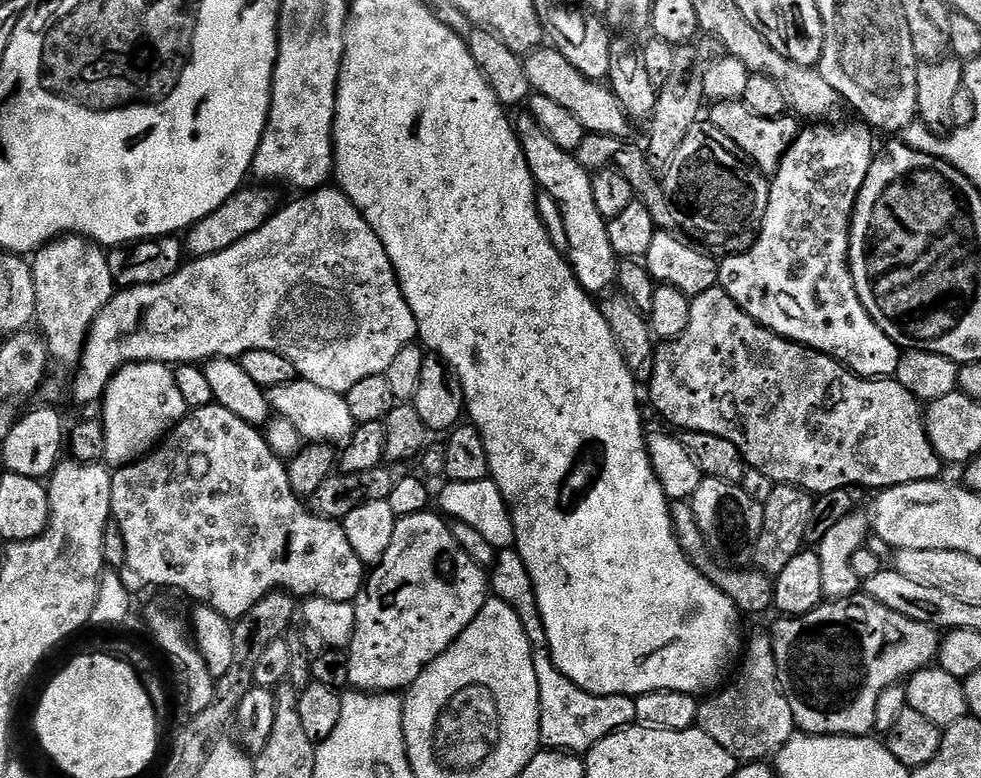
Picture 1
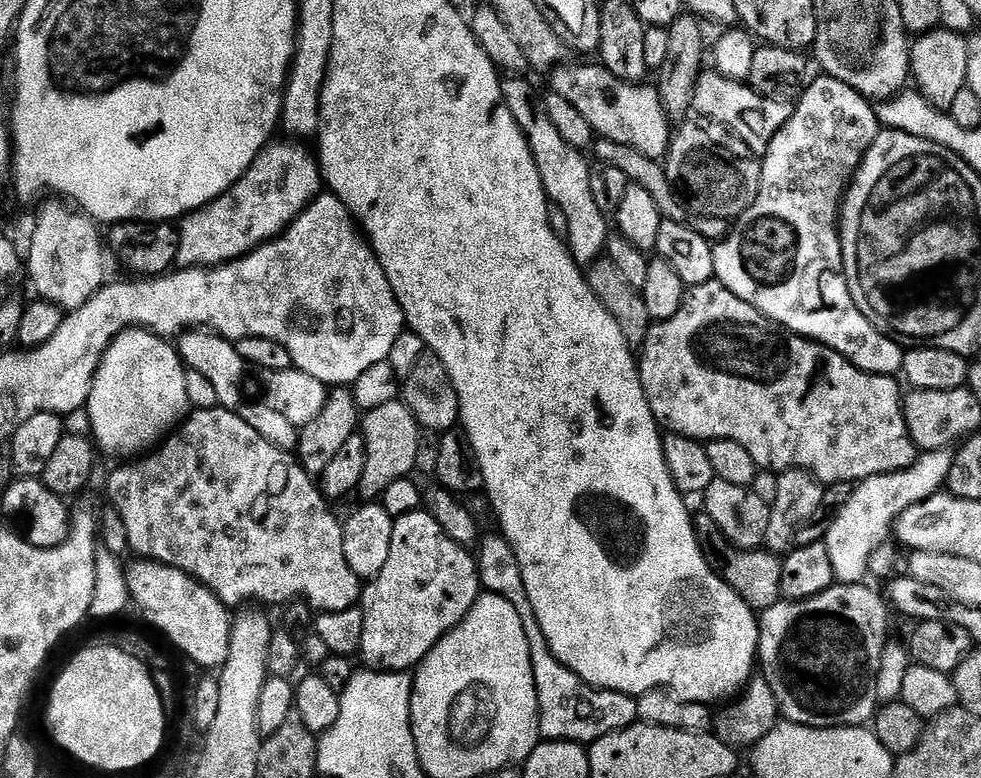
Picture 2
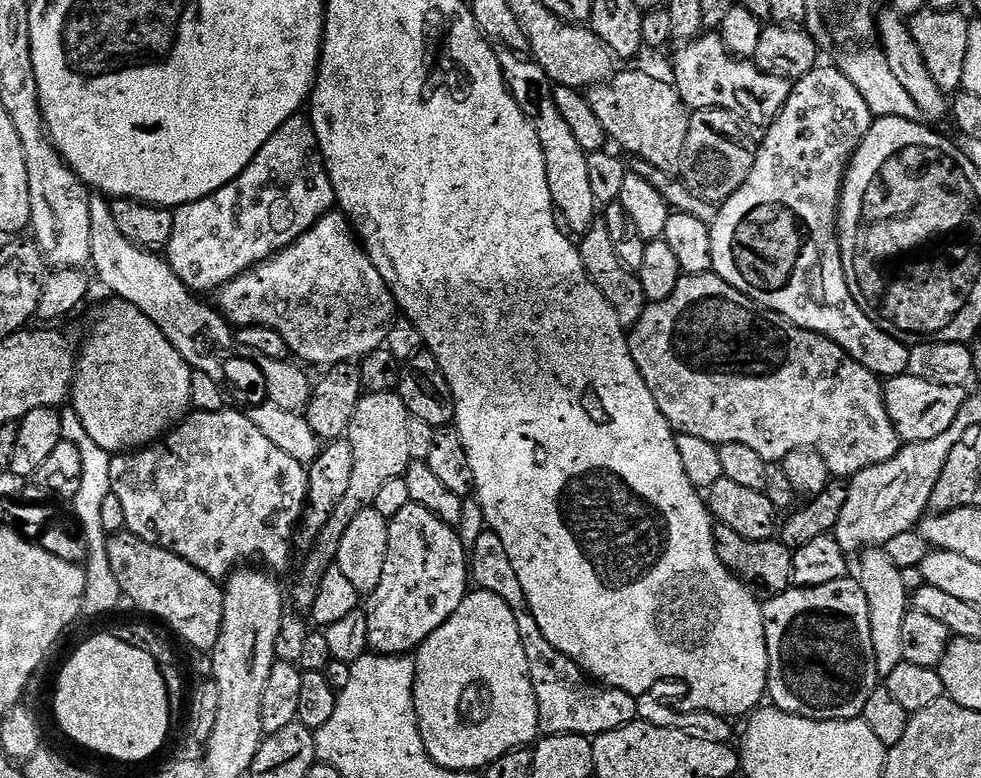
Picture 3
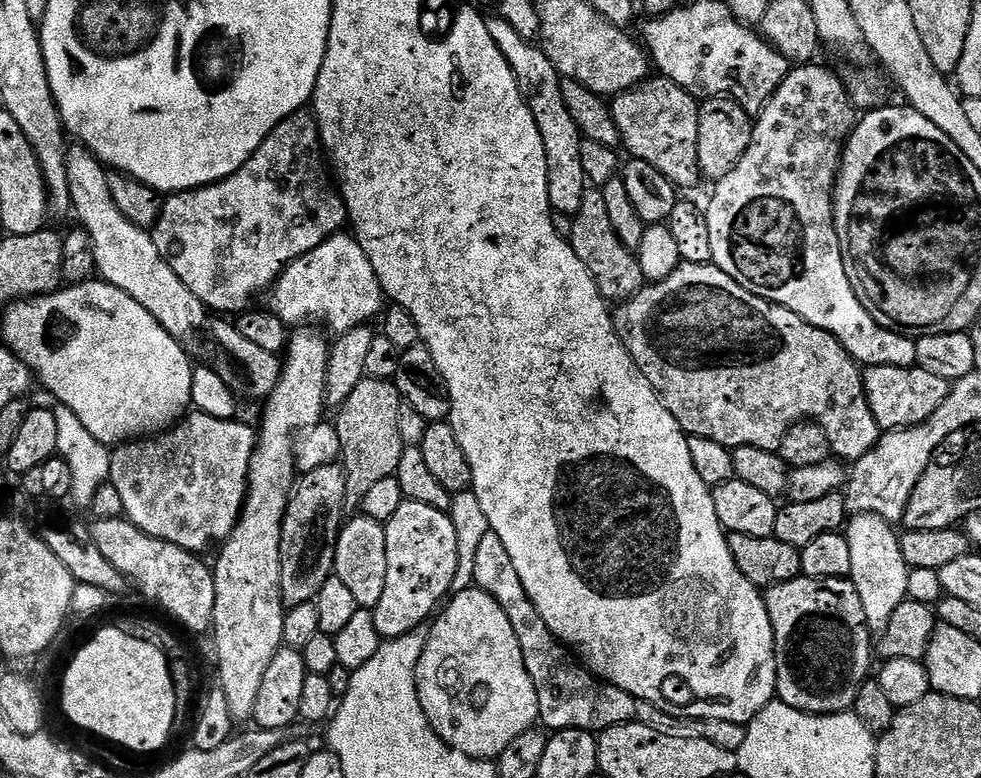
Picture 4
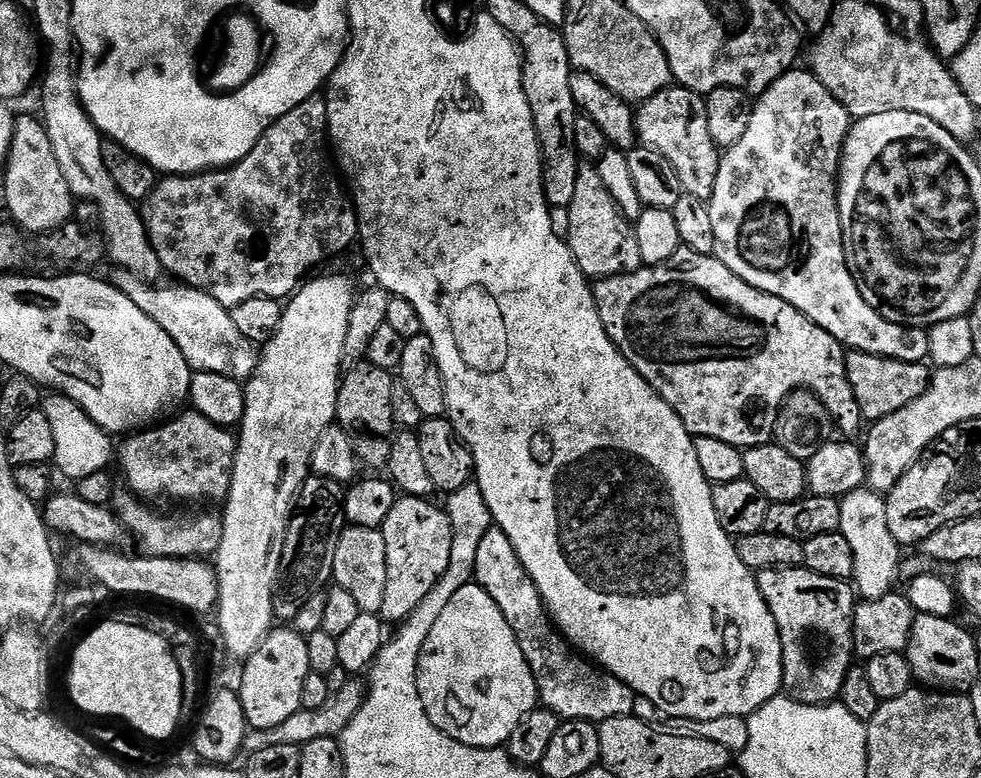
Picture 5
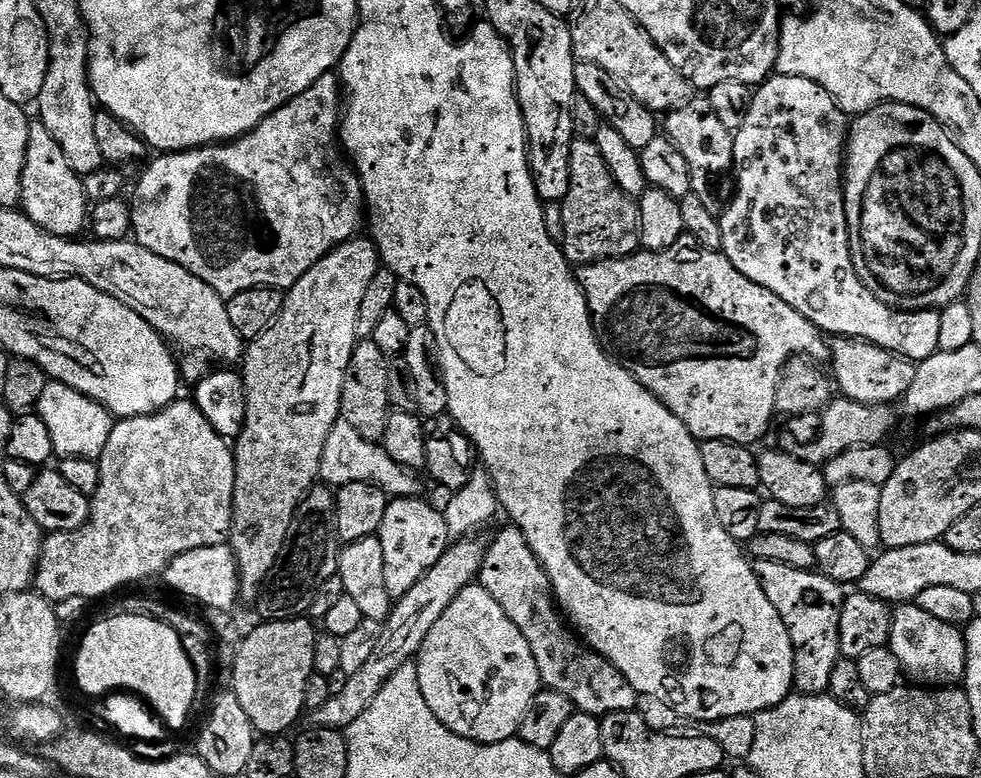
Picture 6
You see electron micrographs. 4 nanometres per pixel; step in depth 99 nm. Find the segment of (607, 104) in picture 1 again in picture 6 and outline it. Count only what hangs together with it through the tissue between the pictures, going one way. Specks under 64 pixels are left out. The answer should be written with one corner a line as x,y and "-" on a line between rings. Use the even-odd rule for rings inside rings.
693,98
681,108
667,113
662,120
662,128
669,140
672,140
690,166
692,175
692,191
701,196
711,197
712,179
723,172
731,173
734,165
734,142
736,137
726,126
722,126
718,114
714,114
714,106
706,98

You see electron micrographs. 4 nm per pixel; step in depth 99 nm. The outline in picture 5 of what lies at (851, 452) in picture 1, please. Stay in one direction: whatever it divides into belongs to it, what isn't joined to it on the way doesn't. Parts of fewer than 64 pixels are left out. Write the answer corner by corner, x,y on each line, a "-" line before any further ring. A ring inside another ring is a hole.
682,246
676,251
674,258
670,258
664,264
645,266
630,274
595,281
592,293
598,306
598,314
602,318
602,326
606,330
610,342
614,342
614,346
626,358
626,362
630,362
630,366
634,366
634,370
638,370
638,374
642,374
642,378
646,378
649,386
670,405
674,414
678,414
682,426
686,426
686,430
693,438
698,436
718,438
718,442
726,442
741,450
773,443
778,408
782,406
782,402
791,392
797,390
813,392
826,406
835,427
837,429
840,427
845,432
841,432
845,437
855,437
852,435
859,430
860,424
865,423
864,416
858,410
858,398
854,398
854,389
850,386
850,378
846,378
846,362
844,361
846,349
844,345
839,344
829,332
822,330
822,326
818,326
813,320
802,315
797,308
790,306
790,302
760,292
754,286
742,282
742,278
738,278
738,274
734,274
715,256
694,254
694,250

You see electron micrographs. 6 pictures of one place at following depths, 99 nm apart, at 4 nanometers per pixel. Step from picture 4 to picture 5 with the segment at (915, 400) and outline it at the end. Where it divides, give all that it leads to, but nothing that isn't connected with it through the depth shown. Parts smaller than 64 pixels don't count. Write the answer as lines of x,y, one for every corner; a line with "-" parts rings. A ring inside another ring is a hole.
855,350
845,355
844,361
846,362
846,378
850,378
854,398
858,398
858,410
868,422
886,418
902,410
902,406
910,406
914,398
922,398
922,394
926,394
928,383
932,380
932,372
927,363
902,362
894,358

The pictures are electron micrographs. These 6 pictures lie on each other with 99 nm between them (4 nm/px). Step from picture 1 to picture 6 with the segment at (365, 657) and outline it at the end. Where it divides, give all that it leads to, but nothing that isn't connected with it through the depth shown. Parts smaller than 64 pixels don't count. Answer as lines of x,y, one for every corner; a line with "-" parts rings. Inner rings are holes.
424,498
389,499
378,535
382,542
382,563
386,566
386,590
394,598
412,589
414,582
442,558
450,543
443,511
439,507
431,508

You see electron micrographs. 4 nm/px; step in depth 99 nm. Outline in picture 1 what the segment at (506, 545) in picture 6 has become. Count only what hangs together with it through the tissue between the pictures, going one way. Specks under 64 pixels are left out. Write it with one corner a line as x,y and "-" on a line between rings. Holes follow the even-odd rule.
515,547
497,551
496,560
490,569
490,592
493,597
506,602
522,618
526,638
530,638
534,674
538,674
538,694
540,695
540,743
545,749
559,750
573,754
587,754
592,747
611,732
627,728
637,723
636,701
631,696
595,696
570,682
552,661
546,638
546,626
538,610
534,594
534,582
526,562
516,553

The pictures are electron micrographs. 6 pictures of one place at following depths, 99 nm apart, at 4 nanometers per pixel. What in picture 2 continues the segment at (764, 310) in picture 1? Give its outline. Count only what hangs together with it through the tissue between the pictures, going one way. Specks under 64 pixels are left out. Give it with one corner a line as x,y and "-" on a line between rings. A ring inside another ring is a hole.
823,74
817,76
817,80
813,84
811,81
799,93
798,99
795,101
792,109
790,122
786,122
786,126
782,126
782,130
778,130
778,134
774,134
770,146
762,158
760,166
760,189
754,198
754,202
742,215
736,217
728,235
713,247
714,270
716,271
715,279
725,284
734,294
738,294
738,298
742,298
742,302
750,302
750,306
758,309
763,316
770,317
780,327
788,329
789,332
797,332
800,336
807,336
809,340
817,340
818,343
825,344
827,348
832,348
838,354
842,354
854,367
861,368
863,372
873,372
875,376
896,376
903,369
905,349
897,344
891,336
882,335
864,317
862,310
858,310
858,306
853,302
850,293
848,293
848,283
844,277
844,259
842,258
840,226
838,223
844,193
847,192
848,185
852,183
852,178
855,176
858,166
862,162
862,158
870,150
874,138
881,132
882,125
878,117
876,117
876,109
873,101
869,100
868,97
861,94
858,90
846,86
846,82
838,82
838,78

